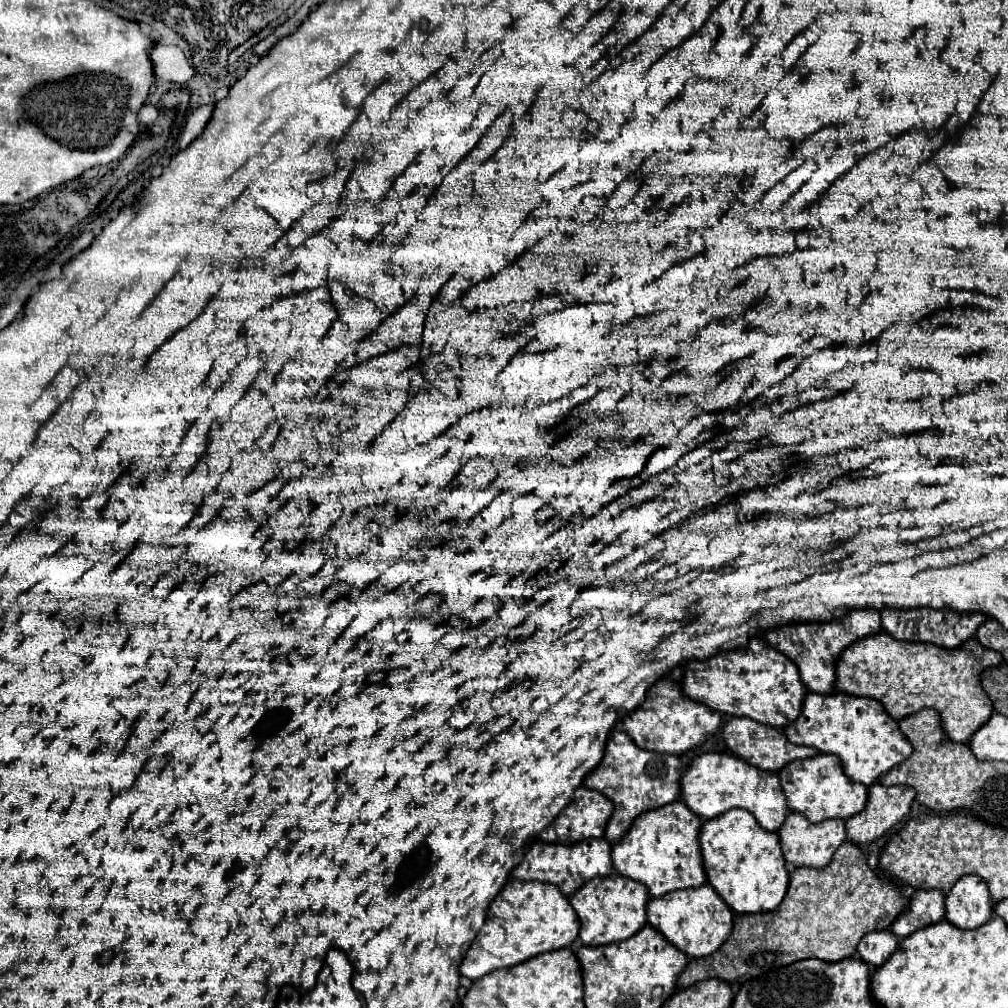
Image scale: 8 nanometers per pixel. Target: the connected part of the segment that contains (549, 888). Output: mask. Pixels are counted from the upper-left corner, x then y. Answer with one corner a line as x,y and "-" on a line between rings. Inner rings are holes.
509,879
489,906
485,923
471,943
459,971
471,981
483,975
523,963
539,953
569,947
579,935
579,919
569,899
557,887
541,881

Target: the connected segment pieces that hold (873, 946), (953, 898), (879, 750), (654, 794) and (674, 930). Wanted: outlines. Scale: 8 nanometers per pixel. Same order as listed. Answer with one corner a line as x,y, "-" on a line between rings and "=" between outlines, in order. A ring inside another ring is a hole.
889,929
871,931
857,945
857,953
871,967
881,967
889,959
889,955
893,955
893,951
897,951
897,947
899,947
899,939
=
963,875
945,899
945,919
961,929
975,929
993,917
993,899
981,877
=
807,693
803,711
795,723
785,729
791,743
809,745
821,753
833,753
841,759
845,775
863,785
873,785
885,771
909,759
913,745
899,729
899,723
885,711
885,707
871,697
855,697
847,693
=
619,727
613,729
609,733
607,749
601,765
597,765
583,781
585,787
601,791
615,805
615,811
605,829
605,839
611,845
615,845
617,841
621,841
625,831
629,831
637,815
677,801
681,793
681,787
679,787
681,775
683,775
683,765
679,757
639,749
625,731
621,731
=
709,883
697,889
681,889
667,893
665,897
651,899
647,905
647,921
687,957
711,955
717,951
717,947
721,947
721,943
725,943
729,931
733,931
733,911
729,905
725,905
723,899
719,899
717,891

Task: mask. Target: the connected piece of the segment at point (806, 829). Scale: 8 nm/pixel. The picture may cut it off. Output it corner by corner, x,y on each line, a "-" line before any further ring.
791,811
777,831
783,847
783,857
789,867
827,867
833,861
837,847
847,839
847,829
843,819
829,819
823,823
809,823
801,813

